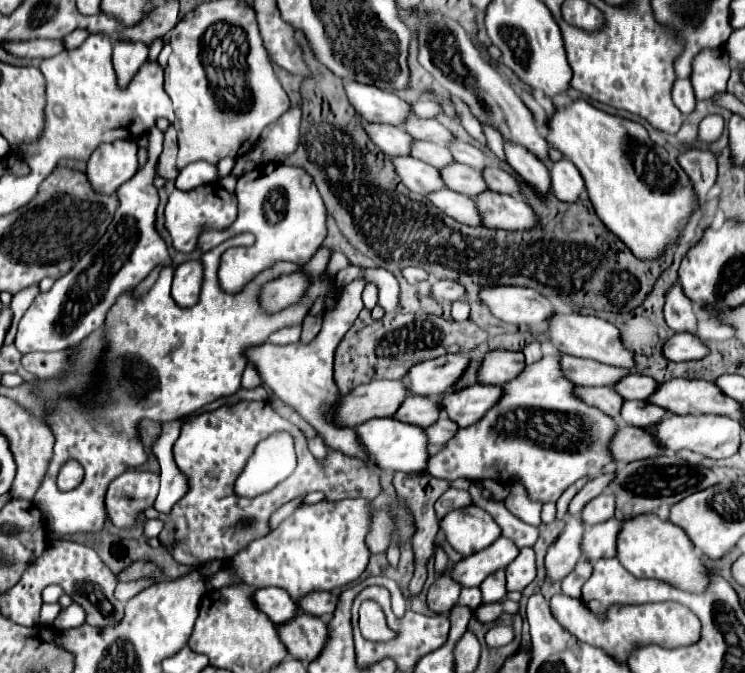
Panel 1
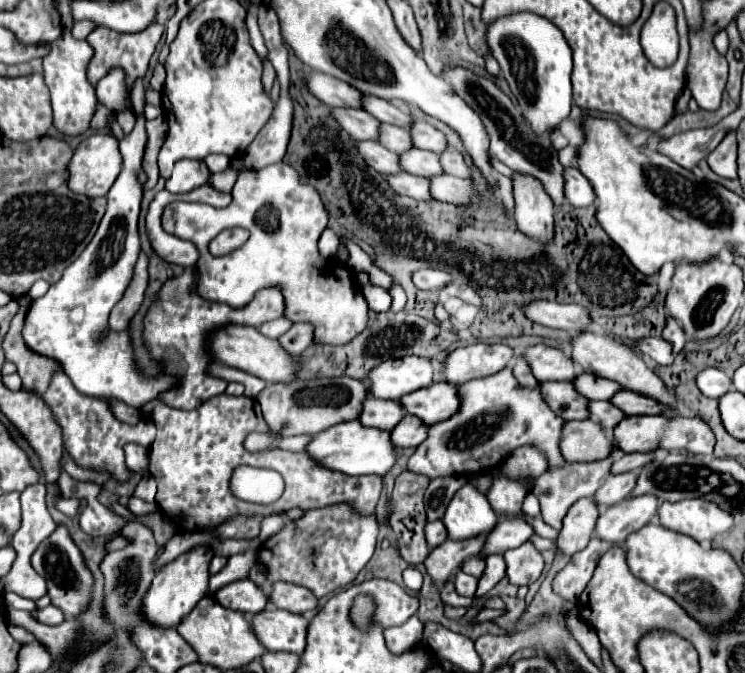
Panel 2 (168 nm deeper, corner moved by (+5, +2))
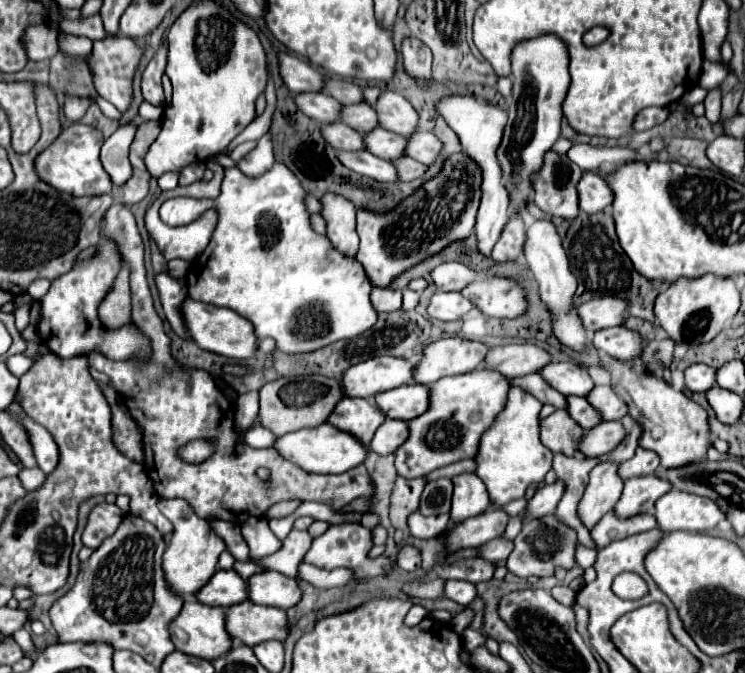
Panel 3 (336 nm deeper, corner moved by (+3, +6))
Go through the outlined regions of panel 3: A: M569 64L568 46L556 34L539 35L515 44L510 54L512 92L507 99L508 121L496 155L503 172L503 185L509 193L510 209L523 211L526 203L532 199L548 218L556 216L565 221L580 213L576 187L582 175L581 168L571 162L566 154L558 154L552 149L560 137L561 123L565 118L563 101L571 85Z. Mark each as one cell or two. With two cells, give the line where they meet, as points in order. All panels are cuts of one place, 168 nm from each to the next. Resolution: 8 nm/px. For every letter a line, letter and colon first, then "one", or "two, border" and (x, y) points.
A: two, border (551, 149), (549, 148), (543, 154), (542, 163), (532, 176), (531, 198)

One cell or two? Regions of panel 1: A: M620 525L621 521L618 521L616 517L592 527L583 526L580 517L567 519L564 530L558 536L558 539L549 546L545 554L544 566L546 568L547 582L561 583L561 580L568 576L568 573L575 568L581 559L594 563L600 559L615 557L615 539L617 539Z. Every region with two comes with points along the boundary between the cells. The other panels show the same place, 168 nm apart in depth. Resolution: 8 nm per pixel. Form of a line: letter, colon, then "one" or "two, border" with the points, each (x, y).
A: two, border (585, 527), (580, 541), (582, 558)

